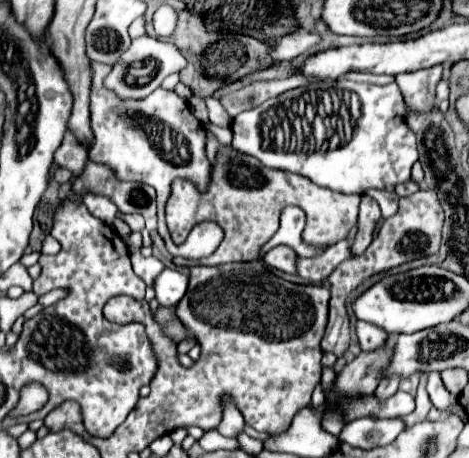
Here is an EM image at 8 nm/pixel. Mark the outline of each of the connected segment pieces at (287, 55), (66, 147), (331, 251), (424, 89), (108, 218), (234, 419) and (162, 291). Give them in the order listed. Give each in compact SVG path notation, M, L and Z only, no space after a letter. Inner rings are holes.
M293 31L283 35L281 39L275 41L275 45L271 47L271 57L275 61L283 61L283 59L295 59L299 55L303 55L311 45L319 43L319 35L317 33L309 33L309 31Z
M65 133L63 143L59 145L59 149L55 151L55 163L71 169L73 175L79 175L85 163L89 161L89 147L87 145L79 145L75 143L77 139L71 133Z
M343 239L315 257L297 257L297 275L309 283L323 283L333 269L351 257L351 241Z
M443 65L397 75L395 81L403 93L407 111L415 111L415 113L433 111L437 107L435 89L441 77L443 77Z
M83 195L83 203L91 211L91 215L95 215L107 225L112 224L118 213L117 206L110 199L99 197L99 195Z
M223 395L221 397L221 411L223 411L223 417L221 417L221 423L217 427L217 431L225 437L235 437L239 431L243 431L243 415L239 413L239 409L235 407L235 403L231 401L229 395Z
M163 269L159 277L155 277L155 283L153 283L155 299L161 305L177 305L187 291L187 283L189 283L189 277L183 275L181 271Z

